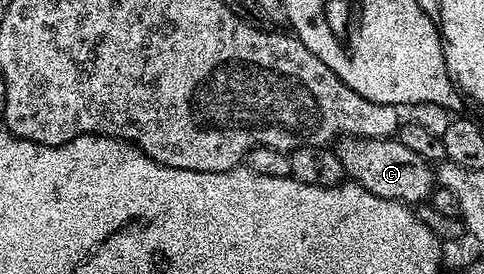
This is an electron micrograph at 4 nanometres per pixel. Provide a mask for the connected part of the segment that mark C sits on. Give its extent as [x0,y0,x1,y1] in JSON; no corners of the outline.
[335,137,435,205]

